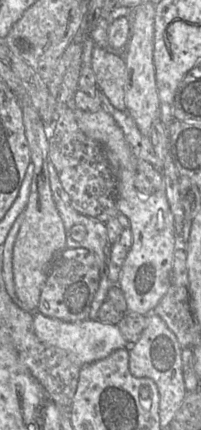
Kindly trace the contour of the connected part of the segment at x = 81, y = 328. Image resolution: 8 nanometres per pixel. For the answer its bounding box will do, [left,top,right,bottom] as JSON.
[33,312,129,366]

